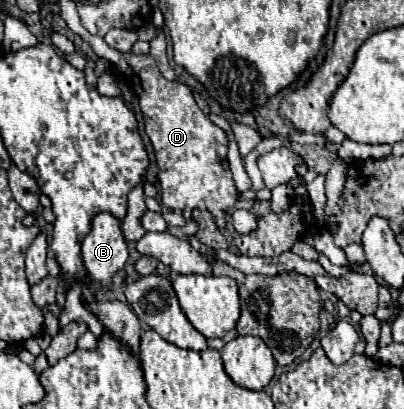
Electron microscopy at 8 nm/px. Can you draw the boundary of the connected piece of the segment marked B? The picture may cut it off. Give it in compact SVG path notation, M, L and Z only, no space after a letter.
M105 212L97 214L93 218L91 232L83 240L81 256L89 278L99 286L111 290L113 276L123 268L129 256L119 220Z

